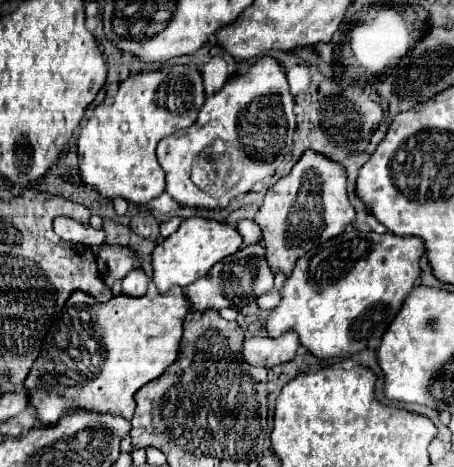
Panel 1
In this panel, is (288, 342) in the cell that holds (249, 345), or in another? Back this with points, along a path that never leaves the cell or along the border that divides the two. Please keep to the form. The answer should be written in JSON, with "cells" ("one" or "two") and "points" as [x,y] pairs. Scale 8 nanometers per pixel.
{"cells":"one","points":[[268,346]]}

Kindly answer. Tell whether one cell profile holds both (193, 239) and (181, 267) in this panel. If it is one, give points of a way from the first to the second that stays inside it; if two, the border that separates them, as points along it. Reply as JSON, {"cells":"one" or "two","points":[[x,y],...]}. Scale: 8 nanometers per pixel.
{"cells":"one","points":[[192,254]]}

